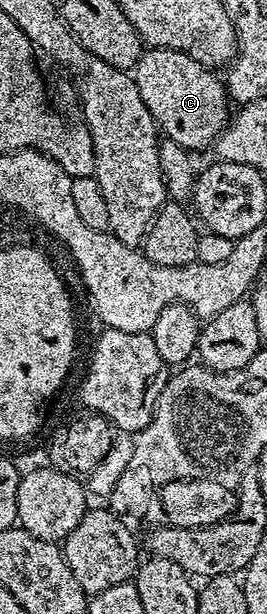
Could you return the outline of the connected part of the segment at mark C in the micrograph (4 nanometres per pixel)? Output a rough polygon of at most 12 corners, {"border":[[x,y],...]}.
{"border":[[148,47],[134,77],[163,134],[215,146],[228,91],[209,66]]}

